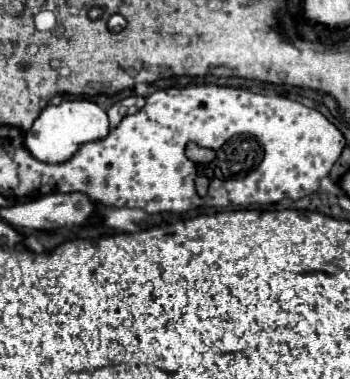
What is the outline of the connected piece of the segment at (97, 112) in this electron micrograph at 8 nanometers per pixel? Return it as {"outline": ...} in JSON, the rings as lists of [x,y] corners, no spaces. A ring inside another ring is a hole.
{"outline":[[[75,99],[75,101],[63,101],[59,105],[47,105],[35,119],[33,127],[27,131],[25,145],[29,153],[43,163],[63,163],[73,157],[79,145],[103,139],[107,137],[107,133],[109,133],[107,113],[89,99]]]}

